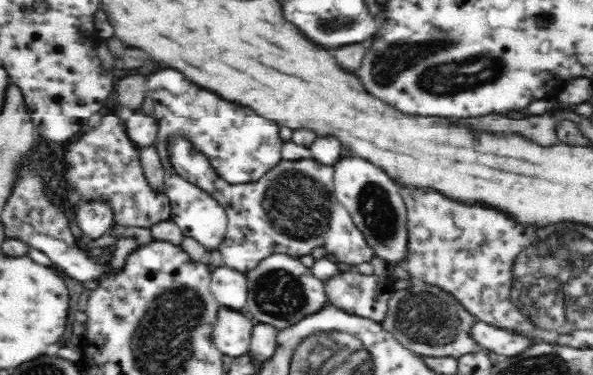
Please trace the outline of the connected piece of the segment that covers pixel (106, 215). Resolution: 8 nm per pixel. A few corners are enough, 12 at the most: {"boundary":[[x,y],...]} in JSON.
{"boundary":[[105,202],[83,203],[75,222],[84,240],[97,240],[113,227]]}

